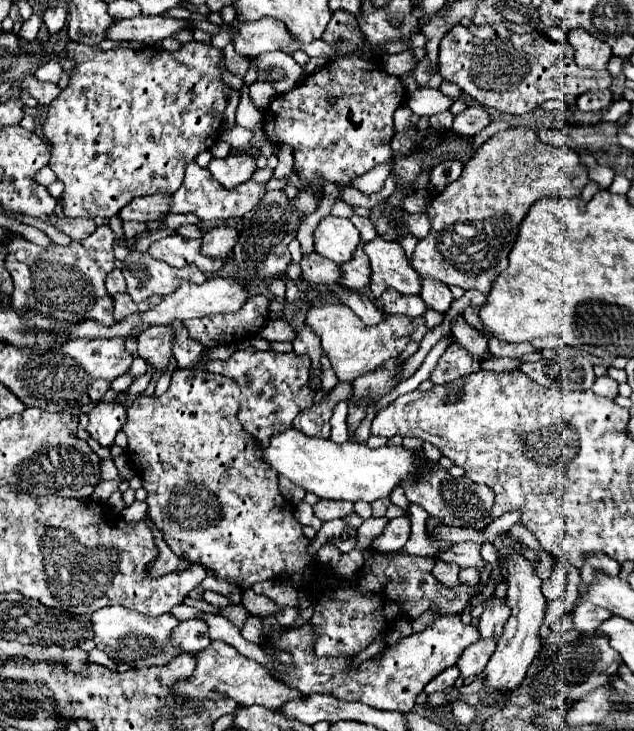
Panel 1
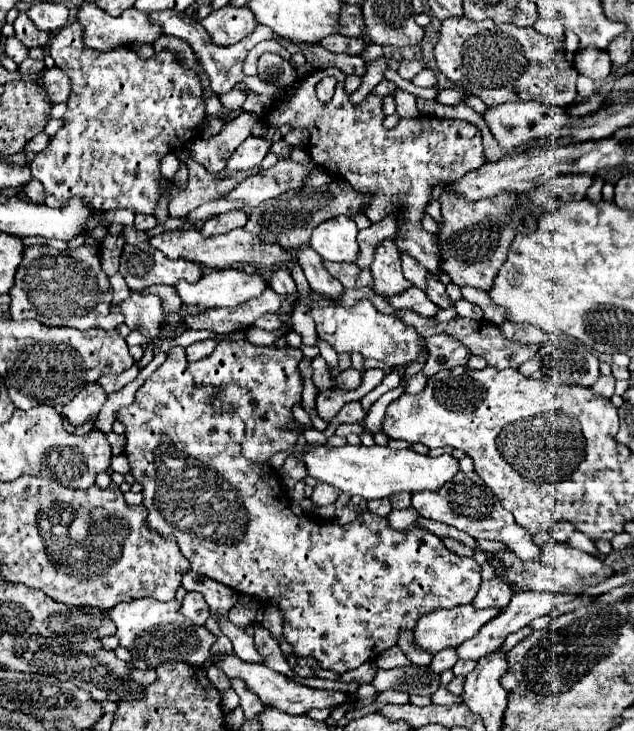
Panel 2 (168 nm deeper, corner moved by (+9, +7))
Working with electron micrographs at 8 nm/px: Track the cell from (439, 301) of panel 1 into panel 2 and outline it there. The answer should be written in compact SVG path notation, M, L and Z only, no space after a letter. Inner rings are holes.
M400 254L400 262L402 262L404 276L406 276L414 286L418 286L418 288L422 288L422 290L424 290L428 270L426 270L426 268L422 268L422 266L418 264L418 260L414 260L414 258L412 258L412 256L408 256L408 254Z

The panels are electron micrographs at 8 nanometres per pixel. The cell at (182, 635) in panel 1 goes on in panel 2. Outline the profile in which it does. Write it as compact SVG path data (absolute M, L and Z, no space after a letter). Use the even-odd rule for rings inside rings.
M188 592L184 596L180 612L196 624L206 624L206 620L208 620L208 604L206 604L204 596L198 592Z

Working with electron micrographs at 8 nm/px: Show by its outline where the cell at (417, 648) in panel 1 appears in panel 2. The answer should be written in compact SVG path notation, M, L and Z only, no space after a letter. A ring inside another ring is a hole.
M472 604L456 606L450 610L434 610L418 620L418 626L414 628L414 638L418 646L436 654L442 648L460 646L498 614L500 608L478 610Z

